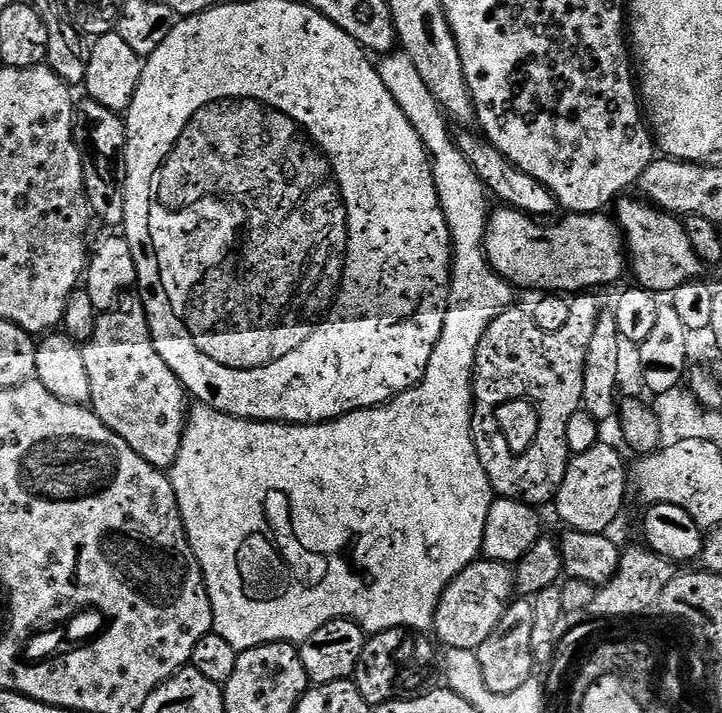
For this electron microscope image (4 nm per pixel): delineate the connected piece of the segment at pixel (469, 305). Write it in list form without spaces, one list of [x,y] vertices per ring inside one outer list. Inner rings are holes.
[[[393,50],[381,60],[384,61],[379,61],[378,71],[382,86],[390,90],[390,98],[398,102],[402,114],[406,114],[410,126],[414,126],[418,138],[422,138],[424,148],[428,151],[432,161],[432,177],[452,235],[452,282],[448,286],[446,318],[442,334],[434,346],[434,354],[430,354],[424,379],[378,408],[360,408],[357,412],[339,416],[337,420],[326,420],[323,424],[281,424],[243,420],[241,416],[228,416],[224,412],[214,410],[209,404],[201,403],[197,403],[189,411],[184,425],[182,446],[170,469],[172,489],[176,495],[180,516],[184,519],[184,528],[189,533],[188,541],[192,553],[204,575],[204,585],[212,607],[214,632],[227,640],[238,653],[263,644],[299,645],[306,638],[310,638],[314,630],[326,626],[332,620],[352,620],[368,634],[385,632],[391,628],[407,628],[417,633],[420,631],[420,634],[427,633],[424,631],[427,628],[429,631],[436,623],[436,607],[446,586],[455,576],[462,574],[466,566],[473,564],[482,552],[486,518],[490,514],[494,493],[485,470],[482,470],[472,441],[472,371],[475,355],[478,354],[478,342],[482,334],[486,334],[486,326],[490,326],[490,322],[498,318],[498,314],[513,307],[514,289],[492,269],[488,255],[484,253],[484,228],[488,225],[490,215],[488,200],[484,197],[486,189],[470,162],[466,162],[462,150],[458,150],[453,129],[448,129],[449,121],[439,102],[434,98],[434,94],[430,94],[430,90],[426,90],[426,82],[422,82],[422,78],[418,78],[418,70],[414,70],[414,62],[410,62],[410,58],[402,50]],[[196,524],[205,524],[208,532],[195,532]]]

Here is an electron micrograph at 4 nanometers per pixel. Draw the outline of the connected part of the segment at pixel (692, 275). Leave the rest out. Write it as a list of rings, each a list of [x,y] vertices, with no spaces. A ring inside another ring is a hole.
[[[624,194],[614,204],[614,219],[624,237],[630,272],[636,275],[635,283],[639,287],[655,294],[671,294],[701,275],[700,259],[694,254],[694,246],[690,246],[690,238],[686,238],[683,223],[673,213],[664,212],[644,198],[637,199]]]

